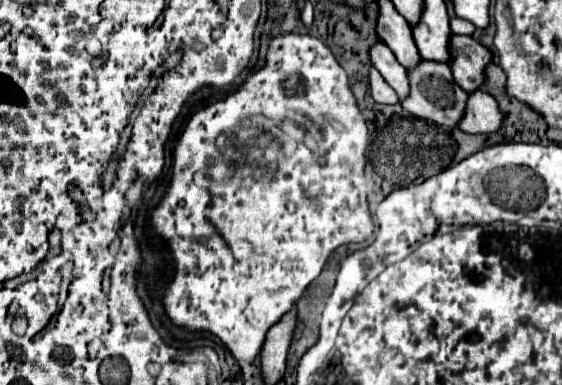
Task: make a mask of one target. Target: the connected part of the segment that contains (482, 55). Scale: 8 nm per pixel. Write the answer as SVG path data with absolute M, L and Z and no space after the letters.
M452 34L448 50L452 52L452 60L448 60L448 66L452 68L456 84L466 92L478 90L484 82L484 66L492 58L490 50L476 42L472 36L458 34Z

